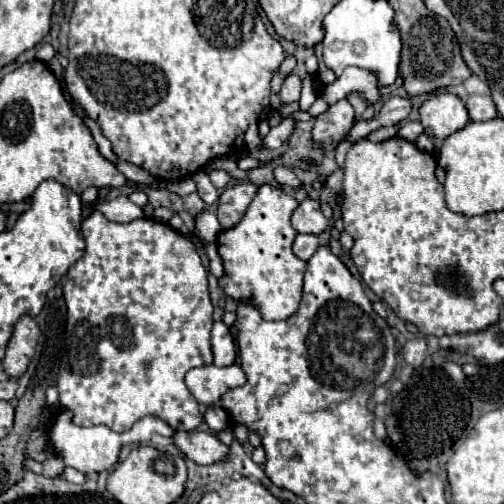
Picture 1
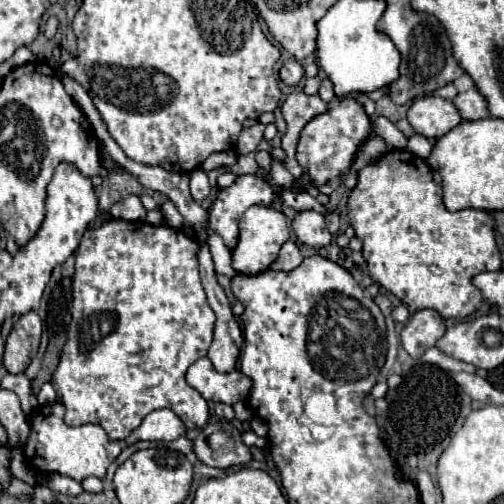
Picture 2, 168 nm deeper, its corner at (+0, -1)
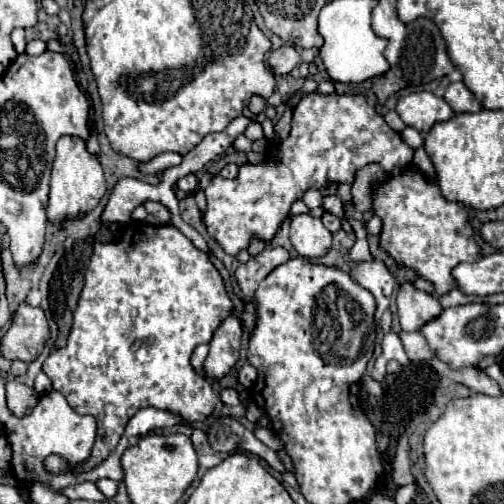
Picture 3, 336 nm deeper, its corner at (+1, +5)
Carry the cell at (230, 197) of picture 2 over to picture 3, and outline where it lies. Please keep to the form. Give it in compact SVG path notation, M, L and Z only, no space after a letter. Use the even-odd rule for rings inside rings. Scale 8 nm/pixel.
M318 94L304 96L294 106L292 128L286 140L268 154L262 164L246 162L234 180L220 174L210 180L206 194L206 212L202 220L208 234L230 256L248 248L254 238L270 242L280 224L290 216L290 206L306 190L320 190L326 184L352 184L356 172L366 164L380 164L388 176L400 174L412 164L414 150L402 142L384 118L368 106L362 94Z

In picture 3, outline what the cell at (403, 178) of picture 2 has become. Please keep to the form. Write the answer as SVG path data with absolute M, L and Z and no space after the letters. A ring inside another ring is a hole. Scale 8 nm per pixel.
M414 166L406 168L398 176L390 176L376 188L374 214L384 222L380 246L400 264L430 280L436 288L436 298L456 288L454 278L450 276L456 264L474 262L480 256L466 208L462 204L448 202L440 194L440 188L434 182L428 182L426 176Z

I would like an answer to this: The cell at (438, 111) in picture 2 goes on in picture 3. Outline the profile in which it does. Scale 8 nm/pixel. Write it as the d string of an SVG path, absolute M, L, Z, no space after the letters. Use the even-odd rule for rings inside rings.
M412 92L398 100L398 116L406 126L416 128L418 132L428 132L436 120L450 120L454 116L452 108L432 92Z

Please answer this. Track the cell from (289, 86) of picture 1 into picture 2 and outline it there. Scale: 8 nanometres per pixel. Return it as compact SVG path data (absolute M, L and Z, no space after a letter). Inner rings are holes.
M295 60L285 62L283 68L281 68L281 72L279 72L279 78L281 78L287 86L297 86L299 80L303 78L303 68L301 68L301 64L295 62Z

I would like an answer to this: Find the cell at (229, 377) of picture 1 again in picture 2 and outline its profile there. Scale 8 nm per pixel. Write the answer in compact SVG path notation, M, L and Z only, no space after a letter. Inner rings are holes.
M199 358L187 370L187 384L195 388L207 402L225 402L235 404L245 400L251 380L239 370L217 372L209 358Z

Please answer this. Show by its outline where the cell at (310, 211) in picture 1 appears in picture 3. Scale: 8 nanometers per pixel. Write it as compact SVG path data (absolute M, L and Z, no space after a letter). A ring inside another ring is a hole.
M302 214L290 222L290 242L304 258L322 258L332 248L332 234L324 228L320 218Z

